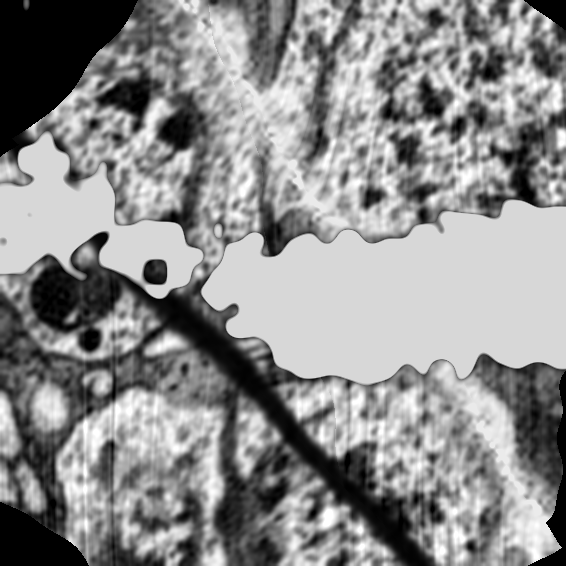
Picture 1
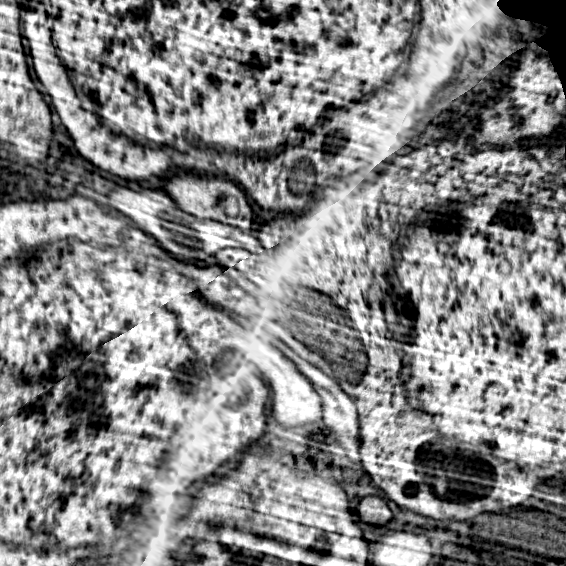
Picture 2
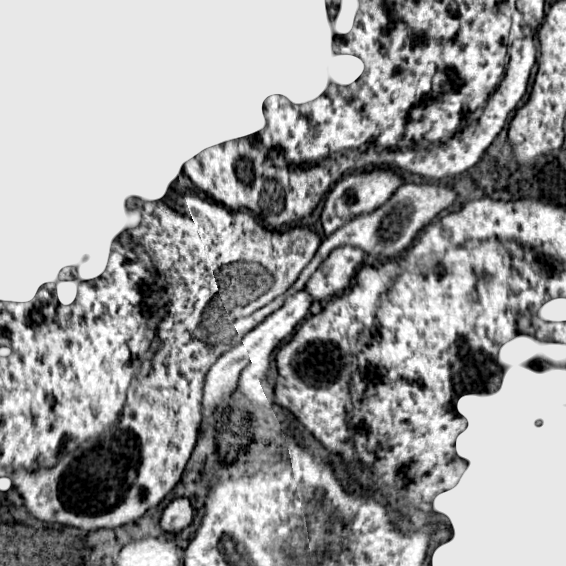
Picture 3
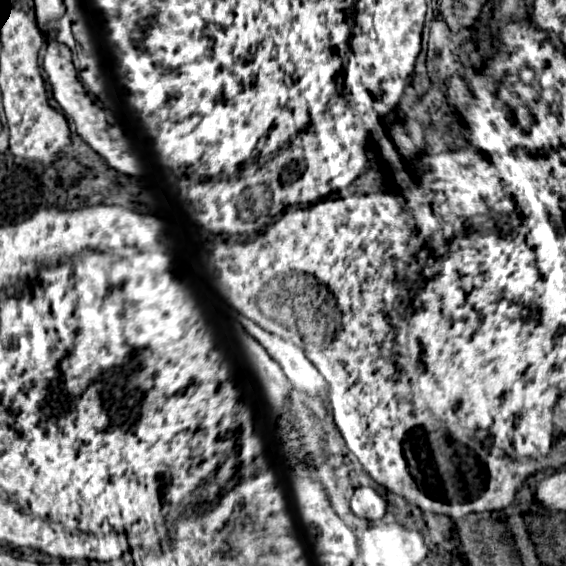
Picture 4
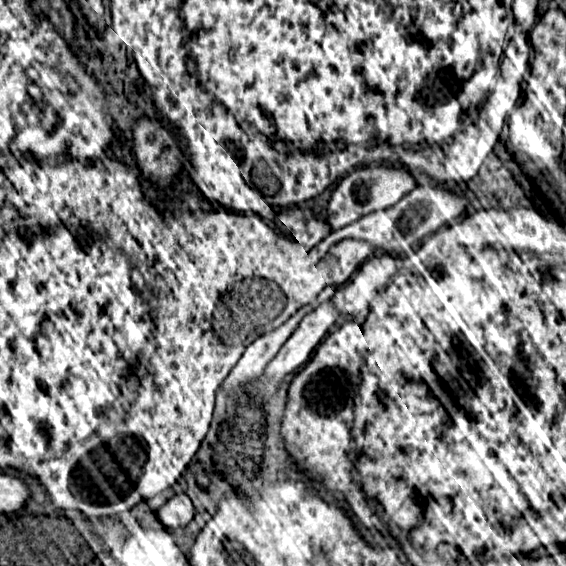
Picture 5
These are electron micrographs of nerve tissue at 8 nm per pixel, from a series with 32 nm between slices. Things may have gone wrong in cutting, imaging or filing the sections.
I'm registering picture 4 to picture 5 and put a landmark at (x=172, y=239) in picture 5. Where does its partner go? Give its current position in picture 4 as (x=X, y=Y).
(x=390, y=228)

